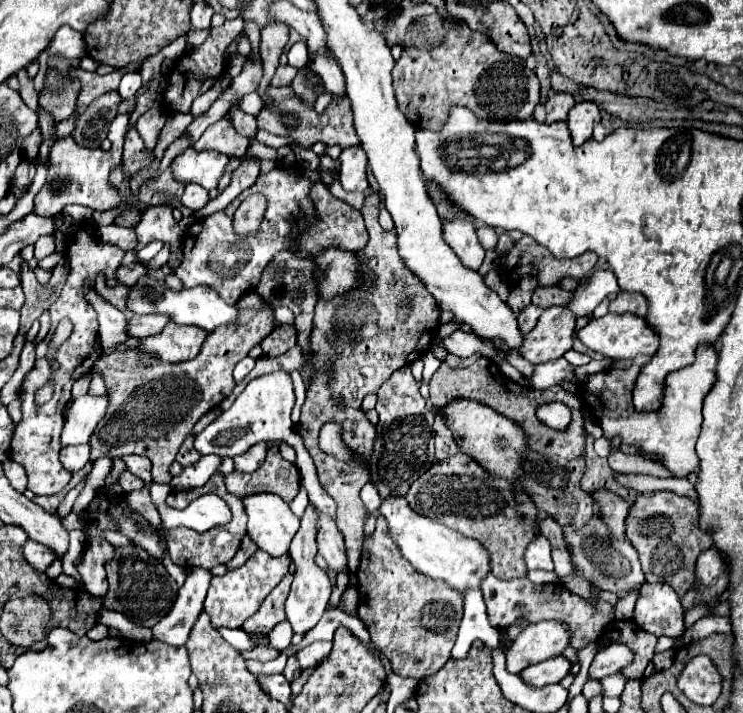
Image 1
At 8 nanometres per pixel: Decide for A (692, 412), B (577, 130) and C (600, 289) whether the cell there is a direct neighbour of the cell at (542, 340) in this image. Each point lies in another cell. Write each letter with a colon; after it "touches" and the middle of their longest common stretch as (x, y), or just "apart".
A: touches (549, 360)
B: apart
C: touches (570, 312)

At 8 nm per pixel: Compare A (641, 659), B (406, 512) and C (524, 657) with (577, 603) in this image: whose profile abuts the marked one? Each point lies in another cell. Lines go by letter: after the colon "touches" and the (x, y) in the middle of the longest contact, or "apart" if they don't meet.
A: touches (606, 627)
B: touches (482, 579)
C: touches (557, 621)

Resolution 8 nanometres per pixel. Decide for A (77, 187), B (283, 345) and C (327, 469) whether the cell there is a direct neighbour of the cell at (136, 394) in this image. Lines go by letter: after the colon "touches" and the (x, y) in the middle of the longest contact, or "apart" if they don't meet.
A: apart
B: touches (269, 334)
C: touches (227, 395)

